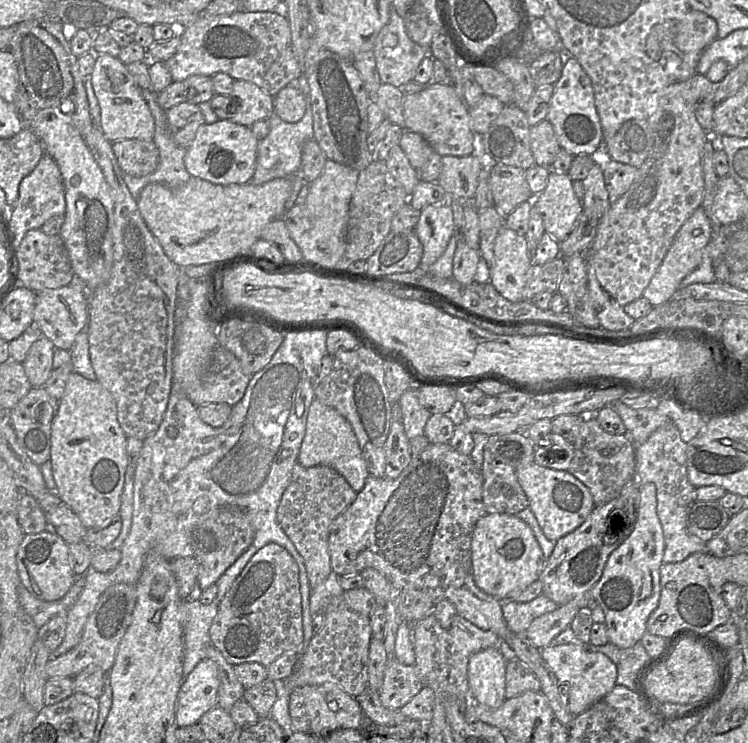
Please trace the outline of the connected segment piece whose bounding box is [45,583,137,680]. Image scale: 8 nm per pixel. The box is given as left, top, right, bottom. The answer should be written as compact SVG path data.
M116 583L108 587L89 615L79 643L56 659L46 664L47 680L49 678L73 677L89 665L97 665L104 671L109 671L115 660L118 646L131 622L136 604L137 594L135 584Z

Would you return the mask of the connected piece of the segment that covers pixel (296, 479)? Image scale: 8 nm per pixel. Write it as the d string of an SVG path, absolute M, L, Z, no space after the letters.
M298 461L293 467L290 483L277 508L277 521L302 556L311 589L322 584L332 572L328 550L329 528L336 517L355 501L357 494L346 479L329 466L304 467Z

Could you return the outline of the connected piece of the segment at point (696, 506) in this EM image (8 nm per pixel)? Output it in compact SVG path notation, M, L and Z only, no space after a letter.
M694 501L688 508L687 532L708 542L715 537L728 523L731 515L720 503L714 501Z

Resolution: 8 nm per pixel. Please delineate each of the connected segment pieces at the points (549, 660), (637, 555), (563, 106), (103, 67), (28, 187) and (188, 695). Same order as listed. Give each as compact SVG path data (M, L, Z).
M575 644L548 645L540 648L543 660L559 682L566 696L568 710L578 716L606 696L616 685L617 667L605 654L594 652Z
M640 484L639 506L633 530L609 555L601 578L590 590L592 598L604 613L608 642L619 648L629 648L640 642L646 633L647 620L659 604L664 536L656 507L655 485Z
M573 57L565 61L562 75L554 84L546 120L553 126L561 148L573 156L598 155L603 150L603 128L595 105L592 81Z
M96 54L96 62L90 78L100 107L100 129L107 140L110 142L124 139L153 140L154 118L123 62L108 54Z
M45 152L36 167L21 180L16 203L5 218L11 246L16 250L28 230L40 229L50 218L58 215L64 216L65 211L63 179L56 162Z
M210 659L199 662L181 684L175 720L177 727L198 723L201 716L218 705L218 668Z

